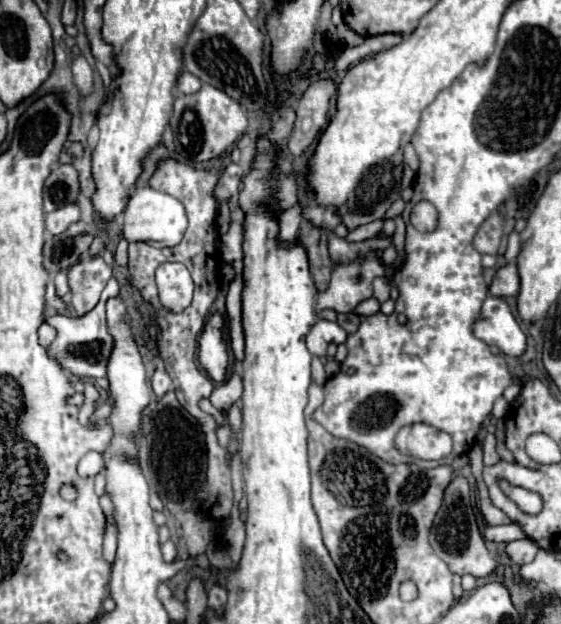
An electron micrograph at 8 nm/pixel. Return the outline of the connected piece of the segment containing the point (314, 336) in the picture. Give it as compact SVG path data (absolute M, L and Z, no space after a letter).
M318 320L306 336L308 350L314 356L326 356L326 348L330 342L342 344L344 340L346 340L346 332L336 322L328 322L328 320Z

